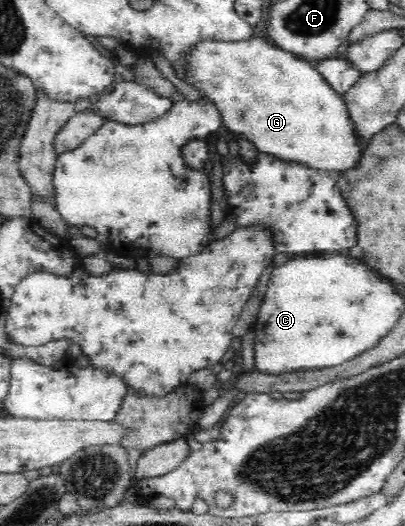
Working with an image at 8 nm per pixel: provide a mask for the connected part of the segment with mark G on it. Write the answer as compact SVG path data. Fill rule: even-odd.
M254 36L247 39L247 41L215 41L214 39L205 39L205 41L199 41L195 47L191 47L189 51L189 57L187 57L187 77L183 79L186 82L192 84L197 90L201 92L202 97L207 97L214 106L217 106L221 116L223 116L223 127L230 135L241 136L253 143L257 148L257 151L275 156L279 160L285 160L288 162L297 162L304 166L312 167L313 169L325 170L334 175L345 171L345 169L353 169L353 165L357 165L357 161L361 159L361 153L363 148L355 128L353 128L353 121L349 118L349 112L347 112L347 105L344 101L344 95L334 91L329 83L325 81L325 78L321 76L321 73L315 68L315 63L301 59L291 52L286 52L283 49L275 47L272 43L266 42L263 38Z

